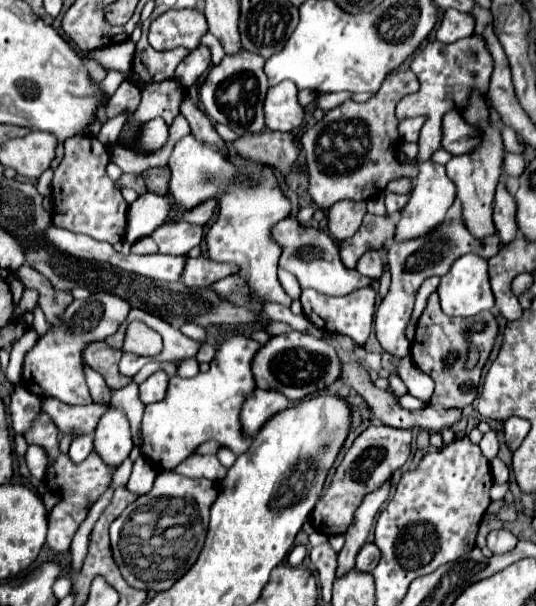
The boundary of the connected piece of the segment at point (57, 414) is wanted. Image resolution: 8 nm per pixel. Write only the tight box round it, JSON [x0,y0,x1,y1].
[42,397,106,435]

